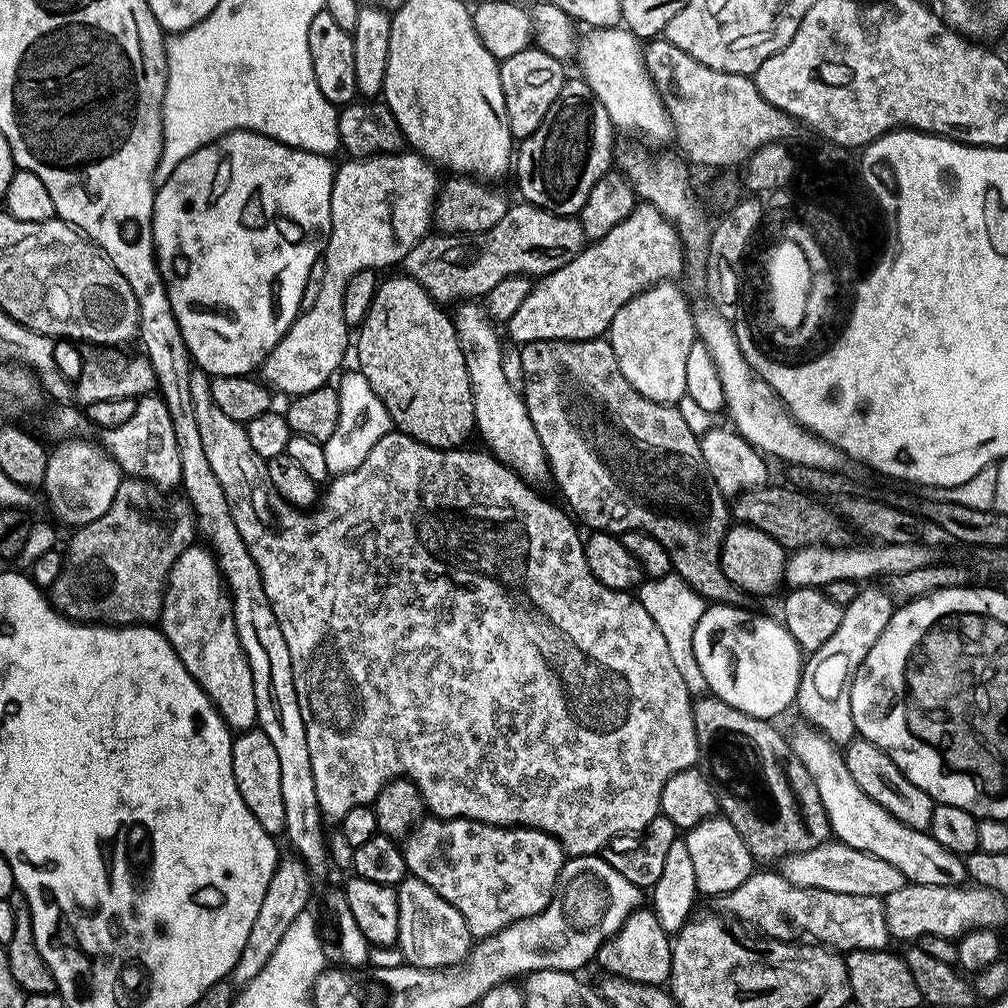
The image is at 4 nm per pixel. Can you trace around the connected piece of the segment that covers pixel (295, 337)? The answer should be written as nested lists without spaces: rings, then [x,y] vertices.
[[[405,150],[393,156],[345,161],[341,168],[339,165],[335,169],[332,178],[330,234],[323,255],[326,274],[318,298],[314,306],[301,311],[262,365],[263,383],[277,393],[285,392],[288,398],[318,390],[341,371],[340,363],[350,352],[350,326],[342,314],[346,282],[350,282],[358,270],[383,270],[391,264],[399,265],[433,227],[432,211],[442,180],[436,177],[437,169],[419,152]]]

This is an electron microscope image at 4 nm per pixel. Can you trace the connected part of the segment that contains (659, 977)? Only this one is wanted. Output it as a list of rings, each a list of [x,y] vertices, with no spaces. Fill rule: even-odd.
[[[641,906],[630,913],[623,926],[596,951],[595,963],[601,964],[610,976],[621,976],[639,984],[667,985],[672,974],[670,934],[660,925],[651,907]]]

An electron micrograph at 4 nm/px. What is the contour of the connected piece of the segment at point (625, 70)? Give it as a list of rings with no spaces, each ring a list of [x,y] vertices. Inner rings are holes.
[[[594,28],[579,37],[575,63],[580,63],[579,75],[594,90],[598,102],[606,106],[613,125],[624,132],[637,132],[648,140],[673,139],[668,111],[660,101],[652,79],[644,65],[644,49],[633,32],[615,28]]]

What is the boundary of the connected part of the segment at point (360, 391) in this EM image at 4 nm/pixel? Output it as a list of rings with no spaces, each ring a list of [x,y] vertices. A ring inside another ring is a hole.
[[[358,370],[346,372],[339,377],[341,380],[340,384],[338,383],[341,404],[338,424],[334,429],[334,434],[331,434],[329,440],[323,443],[326,450],[326,466],[332,474],[349,472],[362,466],[366,454],[374,450],[374,442],[378,442],[378,438],[385,436],[393,427],[386,406],[380,401],[378,394],[374,394],[370,382],[366,382],[366,378]]]

